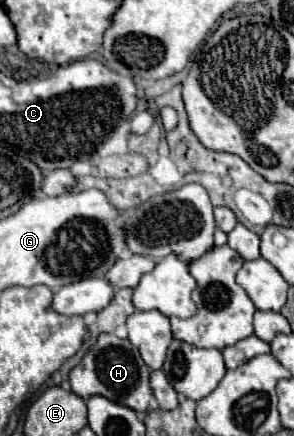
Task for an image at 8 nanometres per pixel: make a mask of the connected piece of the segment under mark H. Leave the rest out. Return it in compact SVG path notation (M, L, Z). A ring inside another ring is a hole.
M99 334L83 360L69 372L69 382L71 390L83 400L101 394L113 402L133 408L135 412L147 412L153 396L149 386L149 368L145 366L139 350L129 340L117 338L115 334Z

